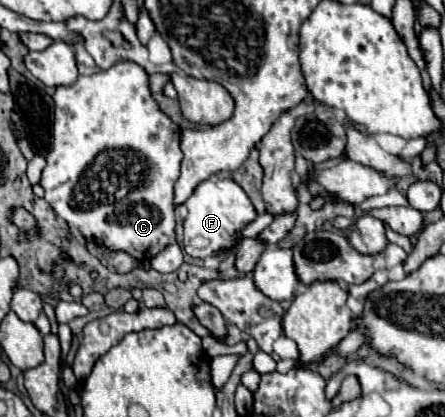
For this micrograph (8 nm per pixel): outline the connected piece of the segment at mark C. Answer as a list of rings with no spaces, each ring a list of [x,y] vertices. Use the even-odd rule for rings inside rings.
[[[117,62],[103,72],[79,76],[69,88],[59,86],[53,94],[53,102],[53,148],[47,154],[47,166],[41,176],[47,204],[55,210],[57,218],[73,226],[85,240],[101,244],[111,252],[123,250],[141,262],[151,260],[157,252],[175,242],[173,184],[179,178],[183,154],[179,150],[181,128],[161,112],[151,96],[149,74],[135,62]],[[137,154],[143,160],[141,172],[137,168]]]

